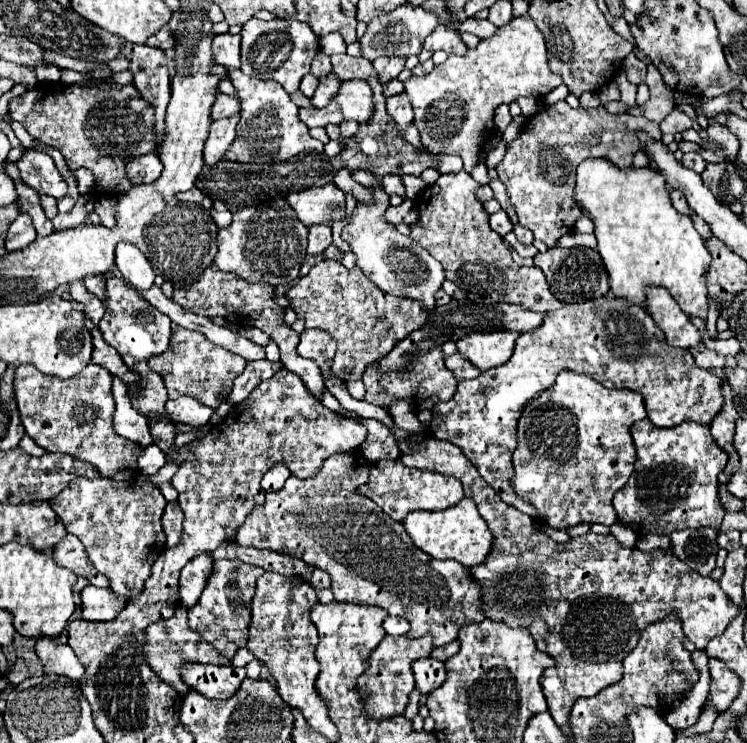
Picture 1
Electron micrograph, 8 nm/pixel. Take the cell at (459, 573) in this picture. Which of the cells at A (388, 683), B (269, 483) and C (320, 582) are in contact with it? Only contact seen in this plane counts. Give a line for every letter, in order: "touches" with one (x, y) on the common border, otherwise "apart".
A: touches (422, 637)
B: touches (281, 488)
C: touches (326, 572)

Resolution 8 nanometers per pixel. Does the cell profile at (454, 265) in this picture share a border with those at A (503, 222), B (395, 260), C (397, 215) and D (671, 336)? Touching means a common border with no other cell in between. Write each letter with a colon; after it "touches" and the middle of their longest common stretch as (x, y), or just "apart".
A: touches (494, 230)
B: touches (430, 254)
C: touches (417, 212)
D: apart

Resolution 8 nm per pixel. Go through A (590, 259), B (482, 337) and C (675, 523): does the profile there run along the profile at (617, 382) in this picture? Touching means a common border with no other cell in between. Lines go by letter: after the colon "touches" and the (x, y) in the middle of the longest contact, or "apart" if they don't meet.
A: touches (587, 300)
B: touches (507, 360)
C: touches (677, 424)

